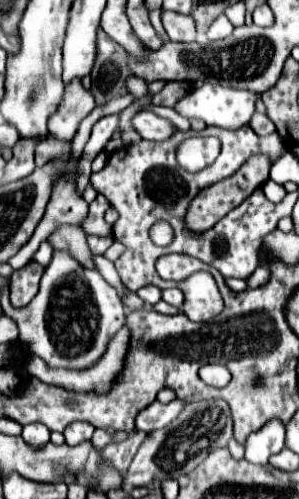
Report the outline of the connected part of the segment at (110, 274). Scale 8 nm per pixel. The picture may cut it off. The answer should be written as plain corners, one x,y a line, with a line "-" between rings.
94,256
94,262
96,262
96,266
98,266
98,272
100,272
100,274
110,282
110,286
114,286
114,288
118,290
118,294
122,296
124,290
128,290
128,288
120,282
120,276
118,276
118,272
116,272
116,268
114,268
114,262
106,260
104,256

